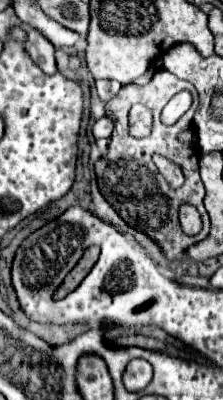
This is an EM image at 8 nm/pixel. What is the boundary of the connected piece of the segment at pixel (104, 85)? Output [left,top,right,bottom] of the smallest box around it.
[96,80,122,102]

